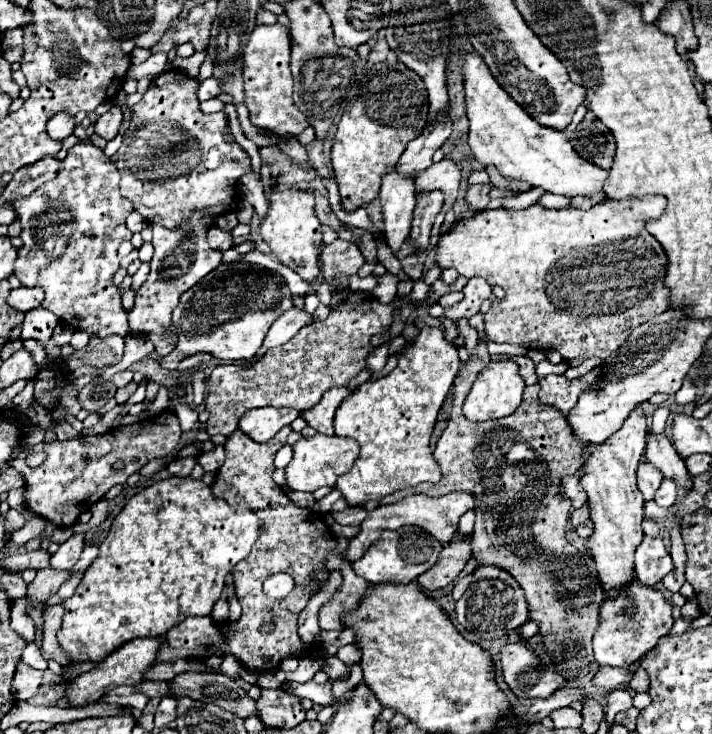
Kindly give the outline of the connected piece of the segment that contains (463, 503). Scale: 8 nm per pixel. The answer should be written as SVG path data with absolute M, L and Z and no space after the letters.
M450 492L450 494L444 494L444 496L438 496L438 498L430 498L430 496L424 496L424 494L418 494L418 496L408 496L396 504L390 504L390 506L378 506L376 510L372 510L364 524L360 524L360 534L350 540L350 546L348 550L344 552L344 558L354 562L358 560L366 548L376 542L382 534L382 530L398 530L402 526L418 526L418 528L424 528L430 536L434 536L440 544L448 544L448 540L452 538L452 534L456 532L458 528L458 520L460 516L474 508L472 504L472 494L468 492Z

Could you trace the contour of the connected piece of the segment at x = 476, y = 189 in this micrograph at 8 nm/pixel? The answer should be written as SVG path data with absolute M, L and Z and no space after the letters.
M484 184L484 186L470 186L466 192L466 204L472 210L484 210L490 202L488 198L488 190L492 188L492 184Z

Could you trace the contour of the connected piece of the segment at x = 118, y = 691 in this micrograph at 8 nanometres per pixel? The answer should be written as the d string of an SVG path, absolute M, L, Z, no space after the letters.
M120 686L120 688L114 688L112 692L108 692L100 702L114 702L114 704L120 704L120 706L144 710L148 698L132 686Z

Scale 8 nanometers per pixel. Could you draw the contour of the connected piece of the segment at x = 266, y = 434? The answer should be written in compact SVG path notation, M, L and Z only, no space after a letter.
M254 408L252 412L246 412L240 418L238 428L254 442L268 442L298 416L300 412L294 408Z

